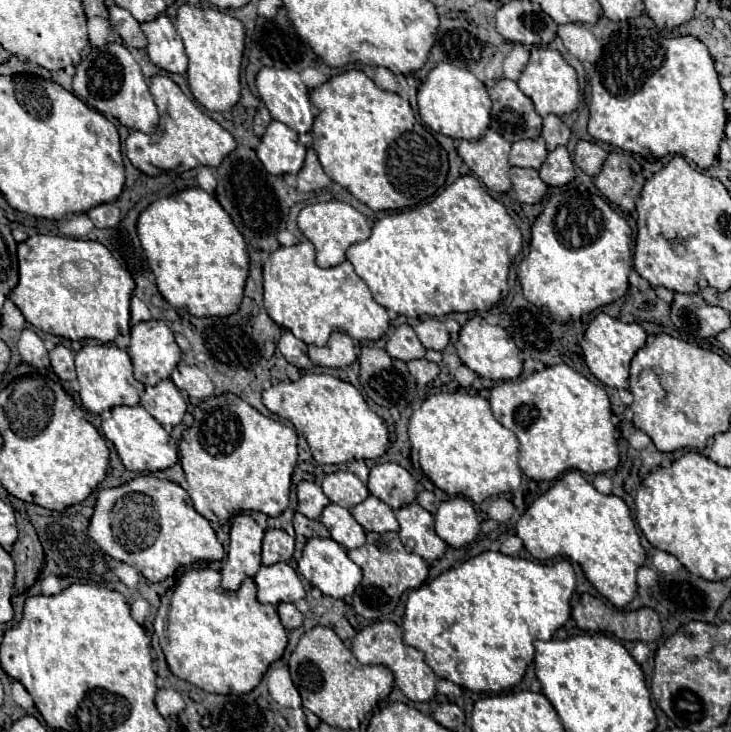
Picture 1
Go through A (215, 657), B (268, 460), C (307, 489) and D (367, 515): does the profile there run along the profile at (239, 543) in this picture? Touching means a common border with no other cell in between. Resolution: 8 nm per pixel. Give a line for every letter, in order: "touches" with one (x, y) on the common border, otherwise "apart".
A: touches (229, 589)
B: touches (237, 513)
C: apart
D: apart

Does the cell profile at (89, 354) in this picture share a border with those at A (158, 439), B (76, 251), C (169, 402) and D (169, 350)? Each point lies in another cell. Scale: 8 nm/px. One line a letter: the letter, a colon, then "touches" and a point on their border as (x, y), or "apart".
A: touches (125, 405)
B: touches (102, 342)
C: touches (139, 395)
D: touches (133, 368)

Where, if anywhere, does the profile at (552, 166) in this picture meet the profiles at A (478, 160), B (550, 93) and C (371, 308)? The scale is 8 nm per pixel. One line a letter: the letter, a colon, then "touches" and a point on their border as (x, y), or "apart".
A: apart
B: apart
C: apart

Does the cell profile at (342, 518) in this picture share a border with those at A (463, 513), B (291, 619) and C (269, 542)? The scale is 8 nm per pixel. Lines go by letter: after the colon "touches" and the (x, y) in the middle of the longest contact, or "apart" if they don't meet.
A: apart
B: apart
C: apart

